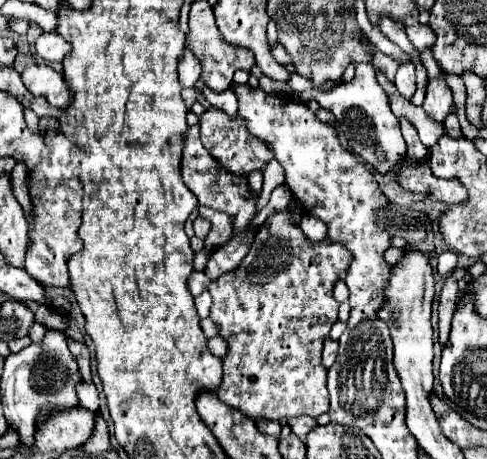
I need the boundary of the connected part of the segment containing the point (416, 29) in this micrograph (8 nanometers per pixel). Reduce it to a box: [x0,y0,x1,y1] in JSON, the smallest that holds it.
[406,22,436,52]

